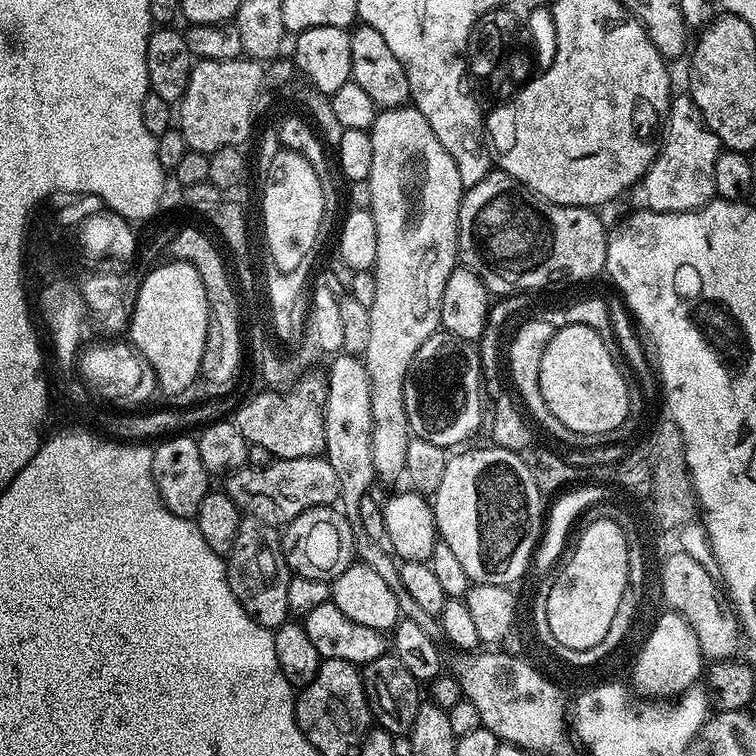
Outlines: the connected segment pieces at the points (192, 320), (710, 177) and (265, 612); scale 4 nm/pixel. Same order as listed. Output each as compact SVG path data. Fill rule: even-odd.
M181 260L162 264L141 279L130 340L151 374L156 375L161 390L176 396L192 388L200 375L208 334L208 303L206 290L202 290L202 278L198 278L194 266Z
M673 95L662 129L660 150L642 181L644 200L653 212L692 212L712 203L716 196L714 162L722 150L720 139L704 124L691 95Z
M245 515L238 526L238 538L234 538L234 546L226 557L226 563L230 590L234 590L234 598L238 598L242 610L250 614L255 624L260 624L269 630L283 626L290 616L286 597L290 591L293 573L289 571L288 564L284 560L284 553L281 551L281 533L265 520L260 520L257 516Z

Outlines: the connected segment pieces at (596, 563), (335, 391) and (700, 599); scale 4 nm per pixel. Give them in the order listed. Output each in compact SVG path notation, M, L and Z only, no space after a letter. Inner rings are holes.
M607 518L592 520L577 538L576 545L571 545L571 552L572 560L565 559L559 565L556 581L546 591L544 613L550 618L551 633L558 642L570 651L588 654L591 648L599 649L602 638L606 638L606 630L614 622L614 610L618 610L622 594L630 588L626 534L618 522Z
M345 354L337 355L330 368L330 374L326 376L325 391L325 410L324 410L324 457L330 462L330 466L334 469L339 484L339 494L337 496L337 507L342 515L346 518L346 522L350 524L353 530L353 548L355 559L359 563L364 563L372 570L377 571L381 575L381 579L385 580L386 586L394 591L395 597L398 599L398 608L401 617L417 623L426 633L435 635L439 631L439 621L437 617L427 614L426 610L419 608L415 599L407 593L405 586L402 584L399 563L391 554L391 551L376 541L362 527L361 518L361 500L369 493L372 480L375 481L376 475L373 470L373 454L372 454L372 411L370 410L369 394L369 376L366 374L363 361L359 357L348 356Z
M672 552L668 557L665 555L658 569L664 580L664 592L667 593L668 601L670 601L670 609L677 612L692 627L698 640L701 657L712 662L733 659L740 648L742 629L735 615L726 611L721 600L721 589L713 573L711 571L708 573L688 552ZM719 596L722 605L720 605Z

